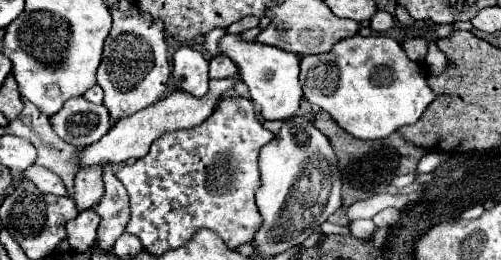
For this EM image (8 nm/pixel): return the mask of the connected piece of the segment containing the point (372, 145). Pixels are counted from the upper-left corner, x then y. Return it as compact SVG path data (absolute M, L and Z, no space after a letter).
M317 112L315 118L313 118L313 124L329 138L335 154L337 154L337 168L341 170L341 176L343 176L343 204L341 208L329 218L333 224L341 224L345 226L347 224L347 216L345 216L345 210L347 206L351 206L353 202L357 200L363 200L363 198L369 198L377 192L383 192L391 180L395 176L401 176L401 174L409 174L415 170L417 162L421 160L421 156L425 154L425 150L417 148L417 146L411 146L409 142L403 140L403 136L399 132L393 132L391 136L387 138L381 138L381 140L357 140L353 138L351 134L347 134L343 128L339 128L331 116L327 112Z

